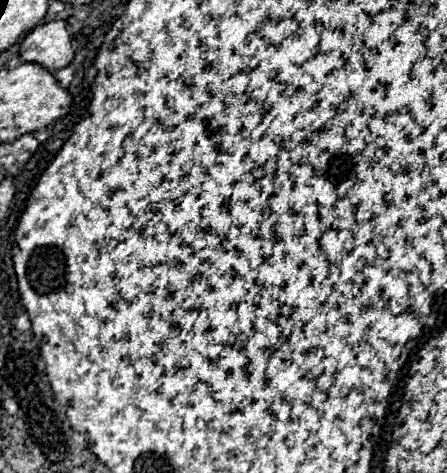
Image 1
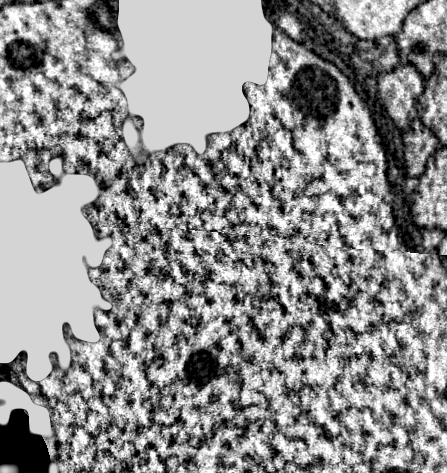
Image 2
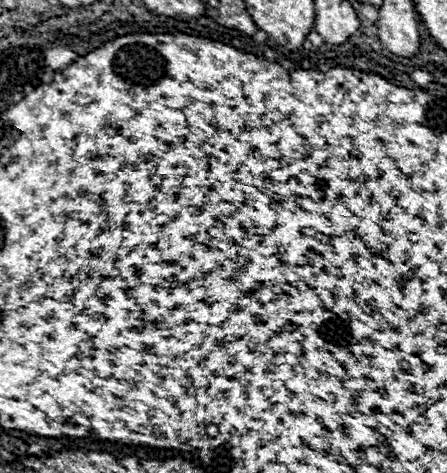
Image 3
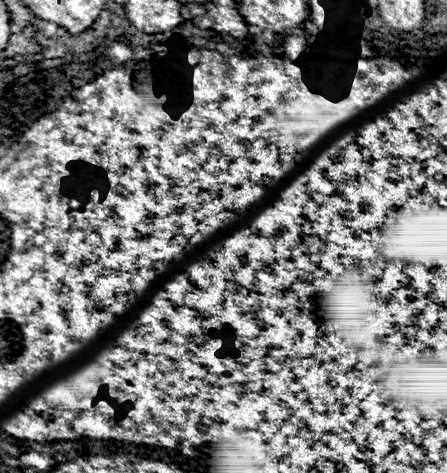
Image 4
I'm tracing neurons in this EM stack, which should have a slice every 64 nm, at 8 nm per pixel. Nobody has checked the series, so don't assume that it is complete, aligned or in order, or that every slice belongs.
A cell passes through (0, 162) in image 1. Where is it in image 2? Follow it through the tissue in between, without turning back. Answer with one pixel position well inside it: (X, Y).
(418, 144)

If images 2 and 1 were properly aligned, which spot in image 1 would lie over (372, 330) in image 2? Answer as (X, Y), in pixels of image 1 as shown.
(187, 80)

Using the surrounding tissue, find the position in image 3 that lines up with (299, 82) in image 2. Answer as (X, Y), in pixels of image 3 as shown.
(120, 75)

